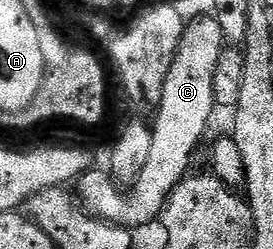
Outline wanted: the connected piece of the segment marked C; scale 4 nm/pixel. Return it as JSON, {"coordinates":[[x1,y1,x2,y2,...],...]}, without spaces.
{"coordinates":[[195,17,184,26,169,77,165,77,165,89,157,108,159,116,151,127,153,146,149,148,149,161,145,161,145,169,141,169,137,181,130,184,131,192,126,195,123,192,126,190,110,174,102,175,98,169,88,171,78,180,78,198,92,215,128,229,147,227,162,216,171,190,192,170,191,158,211,123,211,114,216,114,213,73,224,50,221,25,214,17]]}

